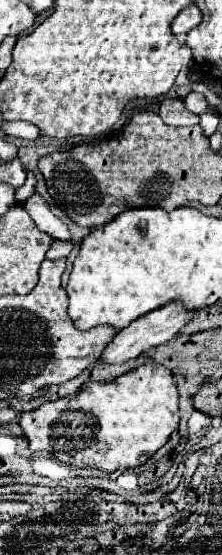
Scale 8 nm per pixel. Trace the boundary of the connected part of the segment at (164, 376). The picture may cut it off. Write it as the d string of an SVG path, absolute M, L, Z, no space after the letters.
M148 362L136 370L118 376L112 382L86 382L82 388L56 402L46 402L36 410L20 412L18 424L30 442L32 452L48 452L60 462L74 468L98 468L104 472L128 470L144 464L158 448L162 448L170 434L178 428L178 390L168 368Z

